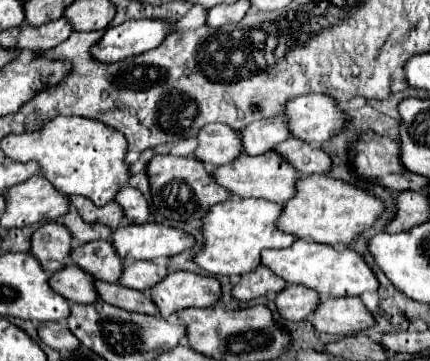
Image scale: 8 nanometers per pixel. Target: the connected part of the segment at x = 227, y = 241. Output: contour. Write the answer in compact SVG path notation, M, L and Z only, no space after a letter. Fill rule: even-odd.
M227 198L215 204L201 220L203 246L193 256L193 262L211 276L241 276L259 266L259 252L265 248L287 248L295 242L291 234L277 230L275 220L281 206L259 198Z

